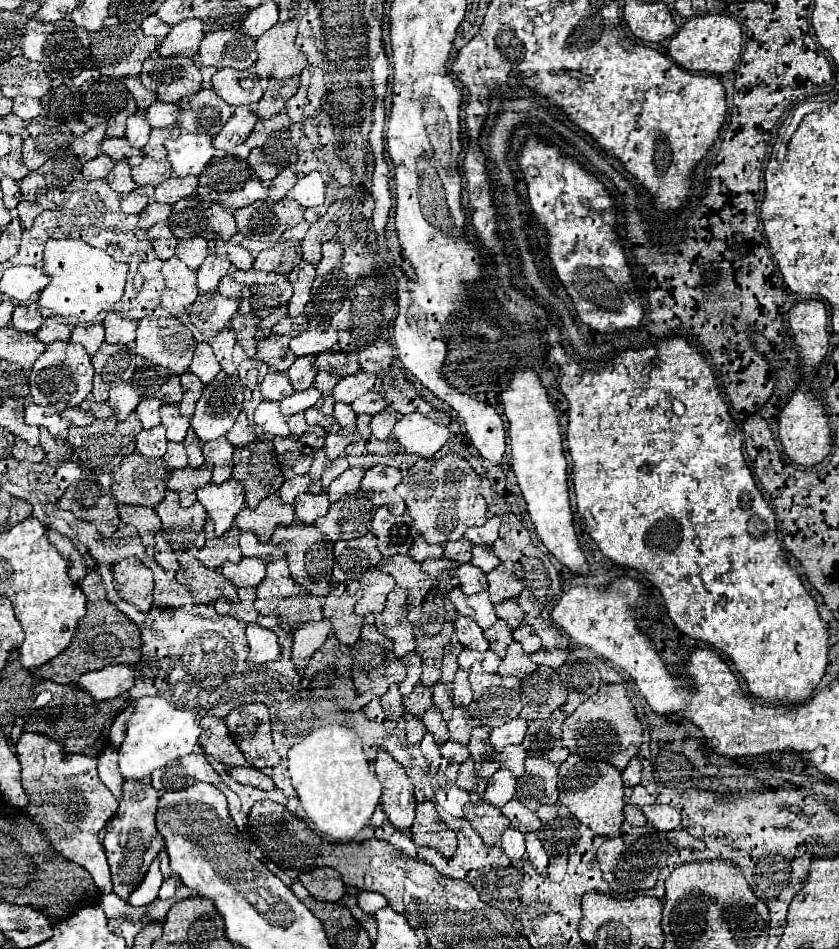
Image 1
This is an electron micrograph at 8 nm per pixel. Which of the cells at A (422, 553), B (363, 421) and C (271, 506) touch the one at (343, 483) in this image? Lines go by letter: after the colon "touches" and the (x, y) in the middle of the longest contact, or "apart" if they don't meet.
A: apart
B: apart
C: apart

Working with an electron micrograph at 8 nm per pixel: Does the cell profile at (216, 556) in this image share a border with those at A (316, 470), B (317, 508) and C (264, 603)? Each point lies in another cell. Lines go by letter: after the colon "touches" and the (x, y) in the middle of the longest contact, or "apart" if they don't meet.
A: apart
B: apart
C: apart

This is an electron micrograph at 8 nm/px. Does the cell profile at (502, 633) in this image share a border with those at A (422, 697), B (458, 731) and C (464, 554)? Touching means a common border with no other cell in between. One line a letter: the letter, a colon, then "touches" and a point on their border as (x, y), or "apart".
A: apart
B: apart
C: apart

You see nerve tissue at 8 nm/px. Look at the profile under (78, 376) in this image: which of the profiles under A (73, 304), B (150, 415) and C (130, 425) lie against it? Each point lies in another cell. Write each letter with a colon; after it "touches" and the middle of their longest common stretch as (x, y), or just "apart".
A: apart
B: apart
C: apart

